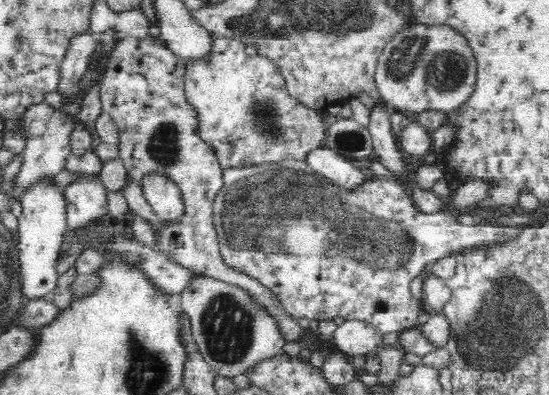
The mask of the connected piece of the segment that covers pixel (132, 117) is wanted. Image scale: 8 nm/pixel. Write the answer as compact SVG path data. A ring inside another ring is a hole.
M125 37L121 38L112 48L112 52L104 68L101 80L101 102L103 112L109 114L118 130L119 159L126 169L126 181L139 183L143 186L145 178L161 175L177 186L181 191L184 200L185 213L183 220L177 224L163 225L161 229L153 229L151 223L138 215L135 215L132 232L134 239L141 244L159 250L165 257L175 260L179 265L191 270L194 274L205 275L216 278L216 280L226 284L241 288L249 297L253 299L276 324L279 334L285 343L297 342L305 344L311 350L322 348L322 352L327 350L327 355L332 348L321 343L317 339L316 333L311 329L301 328L297 319L285 312L279 297L277 297L267 286L261 284L254 278L248 277L242 272L227 266L221 258L218 249L218 240L214 231L214 198L223 187L223 170L214 158L213 150L196 135L196 114L186 103L184 91L185 72L188 63L179 58L163 43L151 38Z

